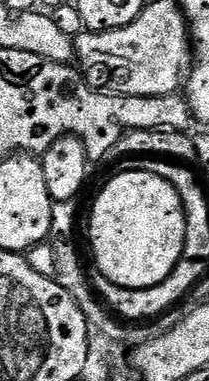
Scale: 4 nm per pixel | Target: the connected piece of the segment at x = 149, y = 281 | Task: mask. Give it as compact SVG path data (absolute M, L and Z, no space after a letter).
M128 168L124 174L111 178L103 186L103 191L95 198L95 207L91 210L91 254L95 257L98 273L103 274L115 285L125 289L149 289L161 284L183 257L185 242L185 214L181 196L161 176Z

